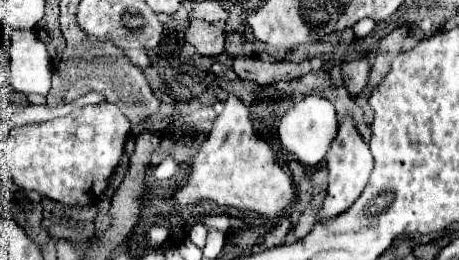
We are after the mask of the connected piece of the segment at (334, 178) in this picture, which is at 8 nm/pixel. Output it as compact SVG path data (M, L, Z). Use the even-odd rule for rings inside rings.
M346 114L340 120L340 124L338 124L336 138L330 142L330 148L326 152L326 168L330 172L330 178L328 178L328 196L324 200L322 212L318 214L318 220L334 218L334 216L342 214L346 208L350 208L354 204L354 200L366 188L366 182L370 180L370 174L374 170L374 158L370 154L368 142L358 132L352 114Z

